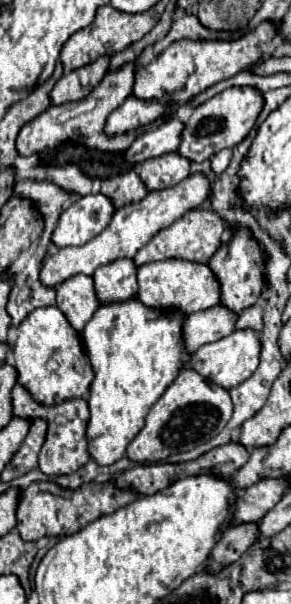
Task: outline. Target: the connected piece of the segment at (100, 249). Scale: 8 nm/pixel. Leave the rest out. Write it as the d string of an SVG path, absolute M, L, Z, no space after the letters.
M202 173L188 175L184 181L180 181L178 185L174 185L170 189L148 193L142 201L130 203L130 205L118 209L112 215L112 221L108 223L108 227L100 235L90 239L86 245L52 251L52 255L42 265L40 283L44 287L56 287L56 285L64 283L66 279L70 279L74 275L80 275L80 273L92 277L98 267L108 265L116 259L124 259L124 257L132 259L136 255L136 251L140 247L144 247L158 231L166 229L168 225L178 221L184 213L198 207L206 197L208 197L208 179Z

